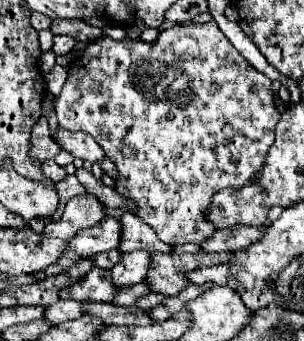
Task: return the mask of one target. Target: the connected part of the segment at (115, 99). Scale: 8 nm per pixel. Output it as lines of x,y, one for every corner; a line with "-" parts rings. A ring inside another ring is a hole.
208,21
202,25
190,23
190,25
176,25
170,29
160,31
158,39
152,43
146,43
142,39
132,41
132,39
122,39
122,41
114,41
110,37
100,37
92,43
88,43
88,47
84,49
82,57
78,61
74,61
68,69
68,81
66,87
62,89
60,97
56,99
56,115
58,115
58,123
62,125
62,129
66,131
84,131
90,133
96,143
104,149
106,157
116,165
118,169
118,177
114,181
114,189
116,193
120,193
126,199
132,199
136,205
134,215
140,217
146,225
150,225
158,239
170,245
178,245
178,243
202,243
202,239
210,237
214,233
214,227
210,227
210,223
206,223
206,219
202,219
202,209
206,209
210,205
210,199
216,191
220,189
240,189
244,187
260,169
262,163
266,159
266,153
270,149
270,145
274,143
274,127
280,119
280,111
276,109
274,103
274,95
270,89
272,81
256,71
236,49
234,45
226,39
226,35
218,29
216,21
-
186,83
192,89
192,99
186,103

